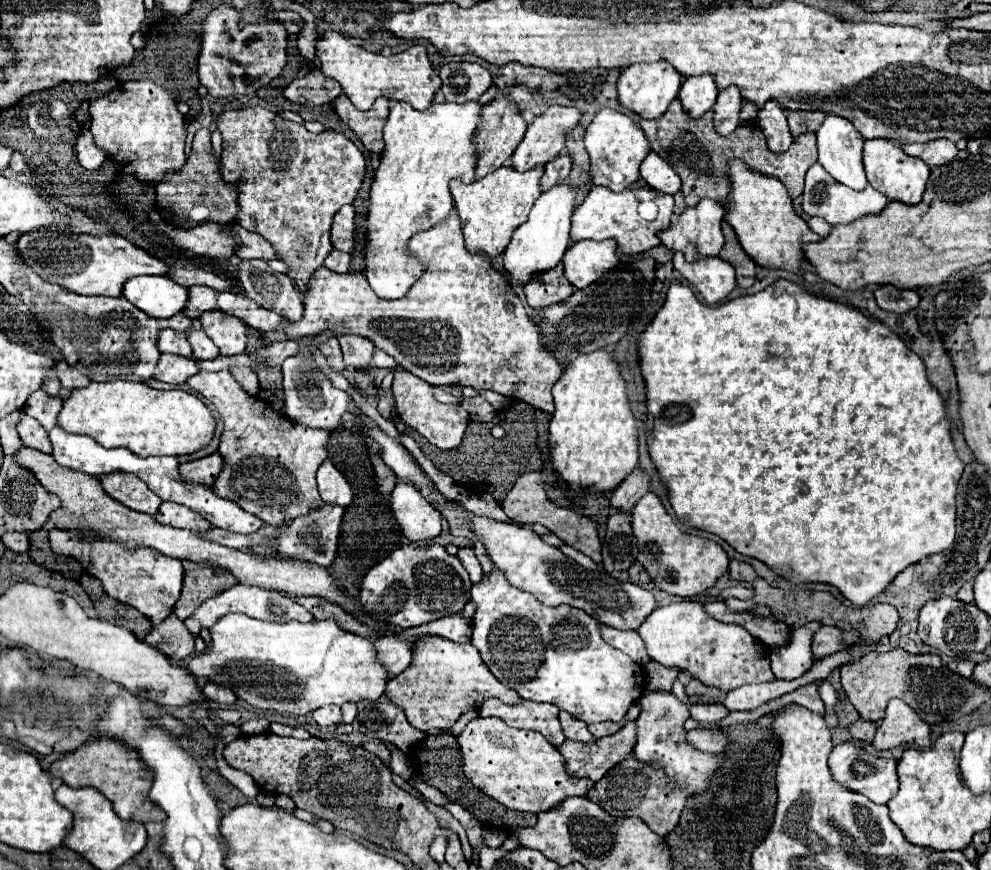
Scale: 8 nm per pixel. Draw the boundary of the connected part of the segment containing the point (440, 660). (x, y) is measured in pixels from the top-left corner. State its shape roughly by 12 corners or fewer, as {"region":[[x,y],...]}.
{"region":[[438,635],[412,647],[412,667],[386,695],[420,731],[448,727],[488,697],[494,679],[470,643]]}

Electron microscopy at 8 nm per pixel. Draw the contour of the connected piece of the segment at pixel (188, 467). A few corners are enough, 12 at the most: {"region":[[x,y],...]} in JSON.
{"region":[[220,453],[180,465],[194,483],[214,483],[224,467]]}

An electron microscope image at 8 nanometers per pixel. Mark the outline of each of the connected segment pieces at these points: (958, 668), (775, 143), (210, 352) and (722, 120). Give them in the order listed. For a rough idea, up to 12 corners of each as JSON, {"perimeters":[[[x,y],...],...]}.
{"perimeters":[[[970,659],[952,661],[948,665],[952,671],[964,679],[972,677],[974,661]],[[776,101],[764,103],[756,125],[768,147],[780,153],[790,147],[786,113]],[[188,331],[196,359],[216,359],[218,347],[204,331]],[[736,85],[718,93],[714,127],[728,135],[738,127],[742,95]]]}

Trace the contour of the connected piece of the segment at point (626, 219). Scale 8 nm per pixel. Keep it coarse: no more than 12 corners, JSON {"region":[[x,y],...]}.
{"region":[[644,183],[592,187],[570,239],[614,237],[622,253],[660,245],[674,197]]}

